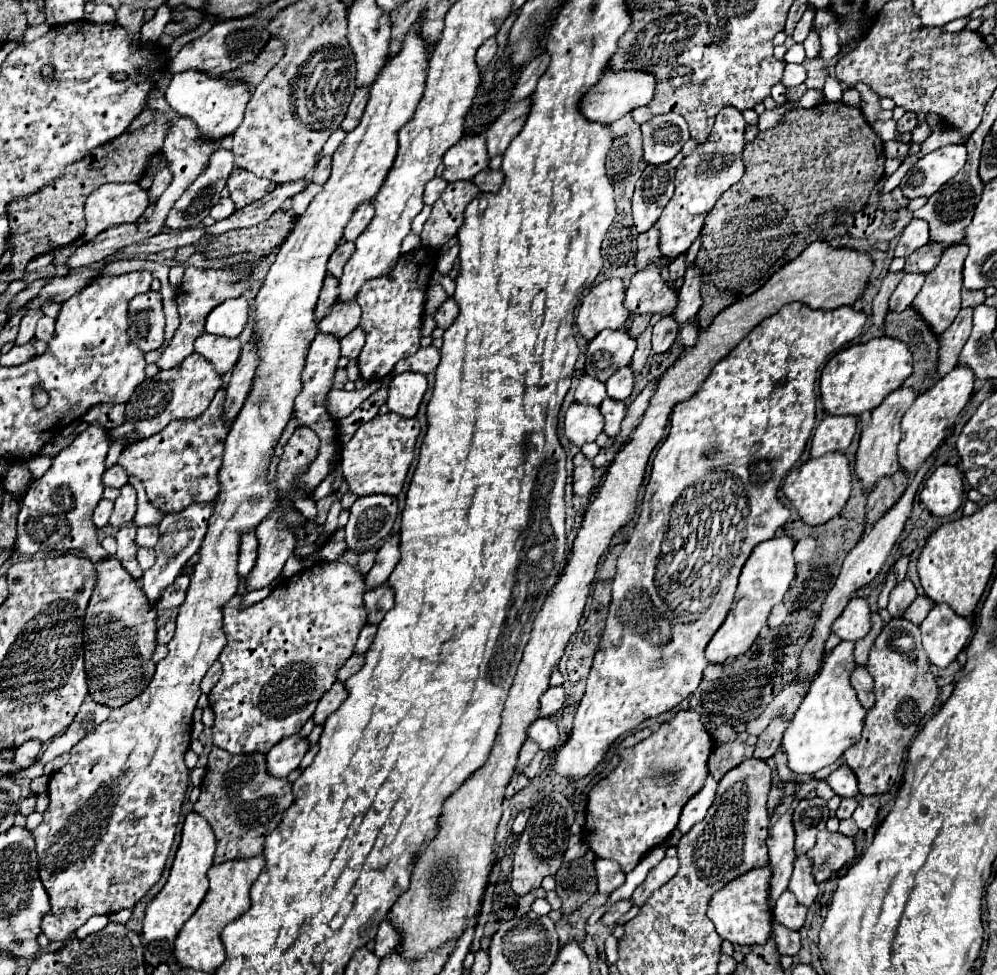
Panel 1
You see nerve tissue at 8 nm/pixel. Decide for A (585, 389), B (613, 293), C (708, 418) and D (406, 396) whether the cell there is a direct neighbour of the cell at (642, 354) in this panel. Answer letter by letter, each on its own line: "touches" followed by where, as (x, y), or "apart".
A: apart
B: apart
C: apart
D: apart

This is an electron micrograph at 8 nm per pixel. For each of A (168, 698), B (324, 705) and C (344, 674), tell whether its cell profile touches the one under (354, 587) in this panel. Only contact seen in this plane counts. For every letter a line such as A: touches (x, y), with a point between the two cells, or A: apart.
A: touches (224, 634)
B: touches (320, 698)
C: touches (341, 667)

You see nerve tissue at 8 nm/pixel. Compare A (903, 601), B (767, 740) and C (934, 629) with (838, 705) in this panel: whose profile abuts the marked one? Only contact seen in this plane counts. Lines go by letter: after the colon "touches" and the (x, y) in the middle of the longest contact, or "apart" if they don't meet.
A: apart
B: touches (783, 733)
C: apart

